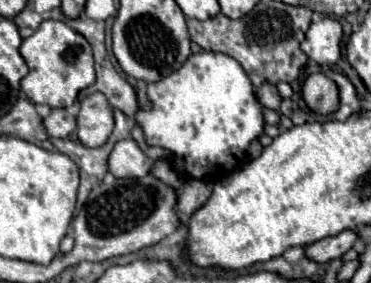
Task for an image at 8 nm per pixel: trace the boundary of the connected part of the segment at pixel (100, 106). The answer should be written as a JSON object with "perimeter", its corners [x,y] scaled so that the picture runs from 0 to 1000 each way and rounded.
{"perimeter":[[[253,325],[248,339],[221,353],[205,438],[205,481],[226,516],[264,523],[291,495],[291,473],[307,445],[307,417],[302,382],[275,325]]]}

